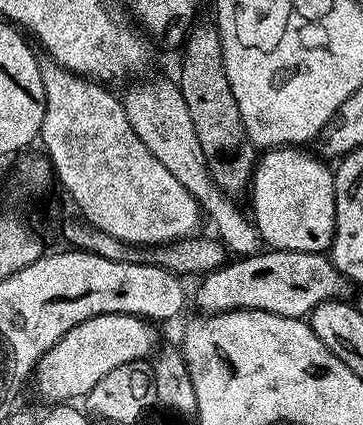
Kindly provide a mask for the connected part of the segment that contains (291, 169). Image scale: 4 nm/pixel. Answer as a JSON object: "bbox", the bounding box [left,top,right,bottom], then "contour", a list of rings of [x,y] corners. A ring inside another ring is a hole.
{"bbox":[251,147,335,254],"contour":[[[274,147],[264,150],[258,156],[251,182],[251,194],[253,193],[251,220],[257,226],[257,232],[266,246],[293,252],[324,254],[332,245],[335,235],[334,170],[330,166],[328,169],[320,156],[312,157],[307,150],[305,147]]]}

